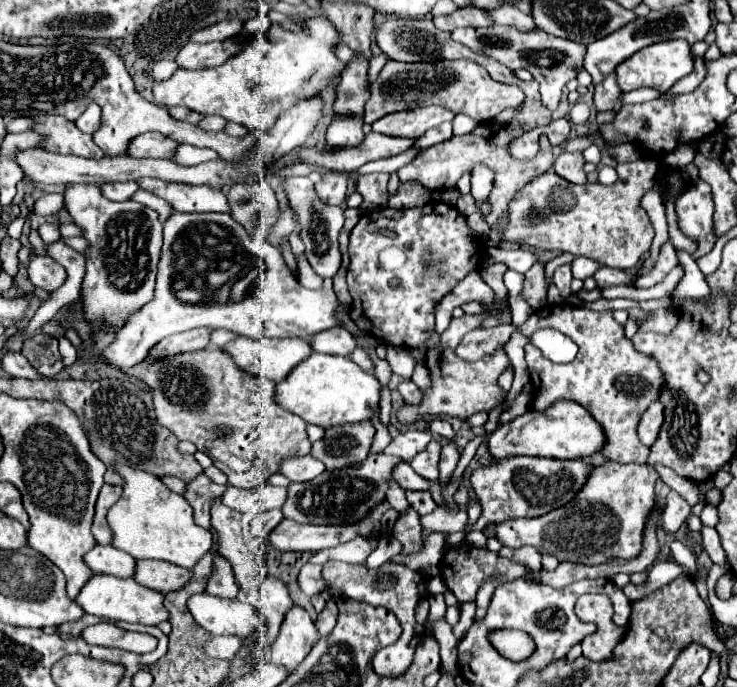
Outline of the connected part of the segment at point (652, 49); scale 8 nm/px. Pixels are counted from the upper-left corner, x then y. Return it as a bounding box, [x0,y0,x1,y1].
[616,40,694,92]

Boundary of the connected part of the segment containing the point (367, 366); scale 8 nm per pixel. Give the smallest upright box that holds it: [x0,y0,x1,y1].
[350,348,375,372]

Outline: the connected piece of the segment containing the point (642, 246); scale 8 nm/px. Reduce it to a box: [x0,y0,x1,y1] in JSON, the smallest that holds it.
[484,158,658,270]

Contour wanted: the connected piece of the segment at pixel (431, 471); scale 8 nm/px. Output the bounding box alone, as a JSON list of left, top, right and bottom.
[410,440,440,481]

